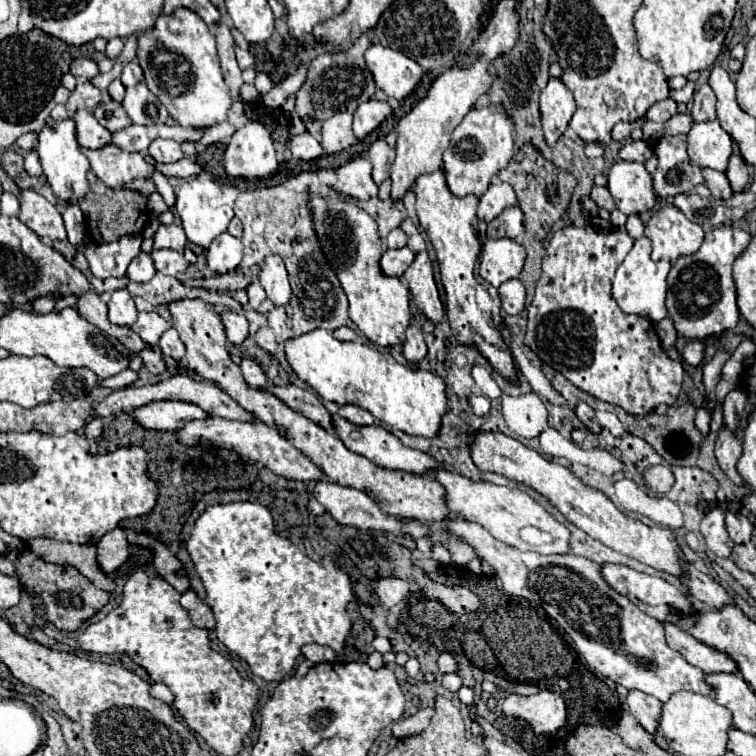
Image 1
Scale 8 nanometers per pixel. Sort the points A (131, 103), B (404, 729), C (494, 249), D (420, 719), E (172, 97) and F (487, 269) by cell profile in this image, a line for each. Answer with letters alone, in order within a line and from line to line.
A
B D
C F
E

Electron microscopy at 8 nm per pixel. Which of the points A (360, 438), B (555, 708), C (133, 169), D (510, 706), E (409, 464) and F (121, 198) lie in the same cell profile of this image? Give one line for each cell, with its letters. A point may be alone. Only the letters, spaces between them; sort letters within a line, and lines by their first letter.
A E
B D
C
F

